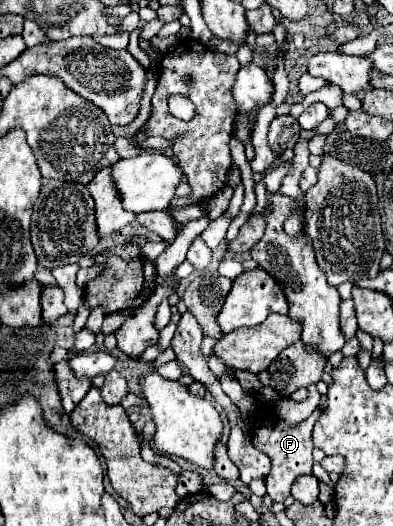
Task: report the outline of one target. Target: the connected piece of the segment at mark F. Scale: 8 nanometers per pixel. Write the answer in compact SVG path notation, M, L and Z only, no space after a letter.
M257 402L257 412L253 418L253 436L251 442L257 450L261 450L263 454L267 454L271 458L271 476L265 478L267 484L267 494L271 496L273 502L283 502L289 494L291 494L291 484L299 474L311 474L311 466L313 466L313 442L311 442L311 432L313 432L313 424L317 422L317 418L321 416L323 410L315 410L313 416L309 416L307 420L299 422L299 424L289 424L289 422L275 422L275 424L267 424L265 426L265 418L273 418L275 416L275 408L269 402Z

